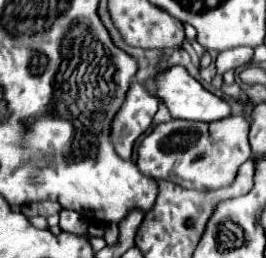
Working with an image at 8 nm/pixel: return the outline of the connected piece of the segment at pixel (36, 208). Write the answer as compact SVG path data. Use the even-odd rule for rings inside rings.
M43 201L37 203L31 203L28 205L23 205L21 207L21 212L26 217L31 216L43 216L45 218L58 214L62 207L58 202Z

